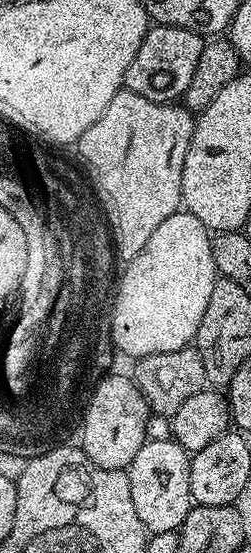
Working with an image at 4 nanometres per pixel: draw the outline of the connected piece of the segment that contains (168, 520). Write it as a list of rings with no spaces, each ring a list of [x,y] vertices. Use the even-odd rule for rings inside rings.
[[[174,439],[169,441],[146,441],[137,451],[133,463],[127,466],[125,472],[129,479],[129,492],[133,494],[133,508],[137,510],[137,519],[147,529],[148,534],[160,533],[161,531],[176,531],[179,524],[189,515],[192,507],[191,492],[189,491],[189,467],[191,457],[187,450],[182,449]]]

